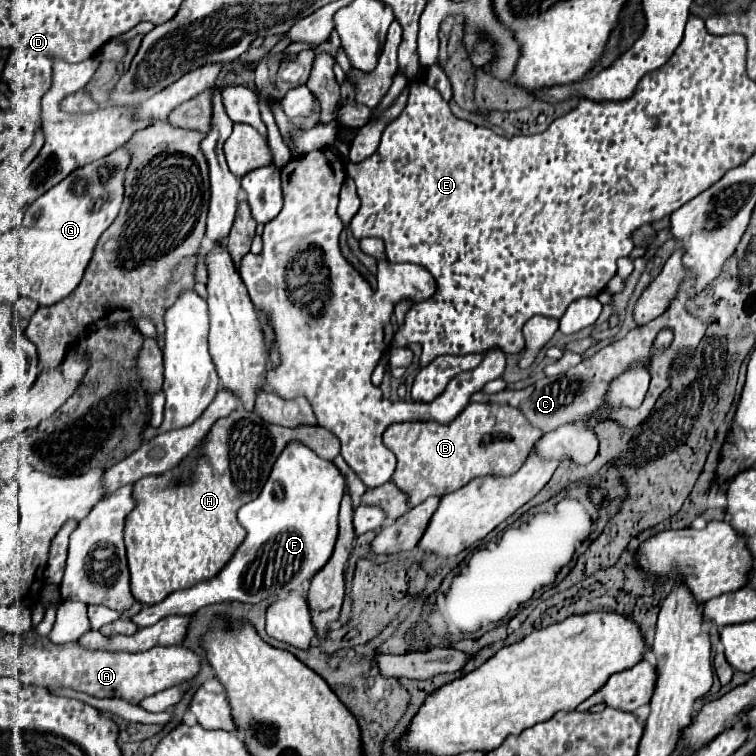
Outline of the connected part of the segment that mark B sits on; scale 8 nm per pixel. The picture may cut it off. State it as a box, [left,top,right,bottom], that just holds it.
[383,403,543,507]

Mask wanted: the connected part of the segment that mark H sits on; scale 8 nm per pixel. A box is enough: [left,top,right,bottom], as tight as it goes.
[125,409,341,605]

